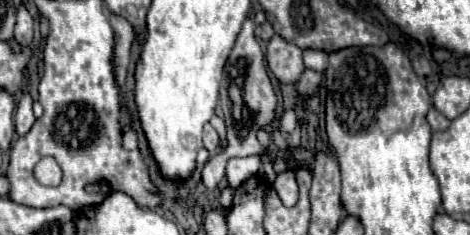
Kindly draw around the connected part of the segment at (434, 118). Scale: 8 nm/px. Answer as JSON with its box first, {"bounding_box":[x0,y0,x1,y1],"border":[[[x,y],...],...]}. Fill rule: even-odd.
{"bounding_box":[427,107,449,131],"border":[[[435,107],[429,109],[429,113],[427,113],[427,121],[429,121],[431,129],[435,129],[435,131],[445,131],[445,129],[449,127],[449,119],[447,119],[445,115],[441,115]]]}

